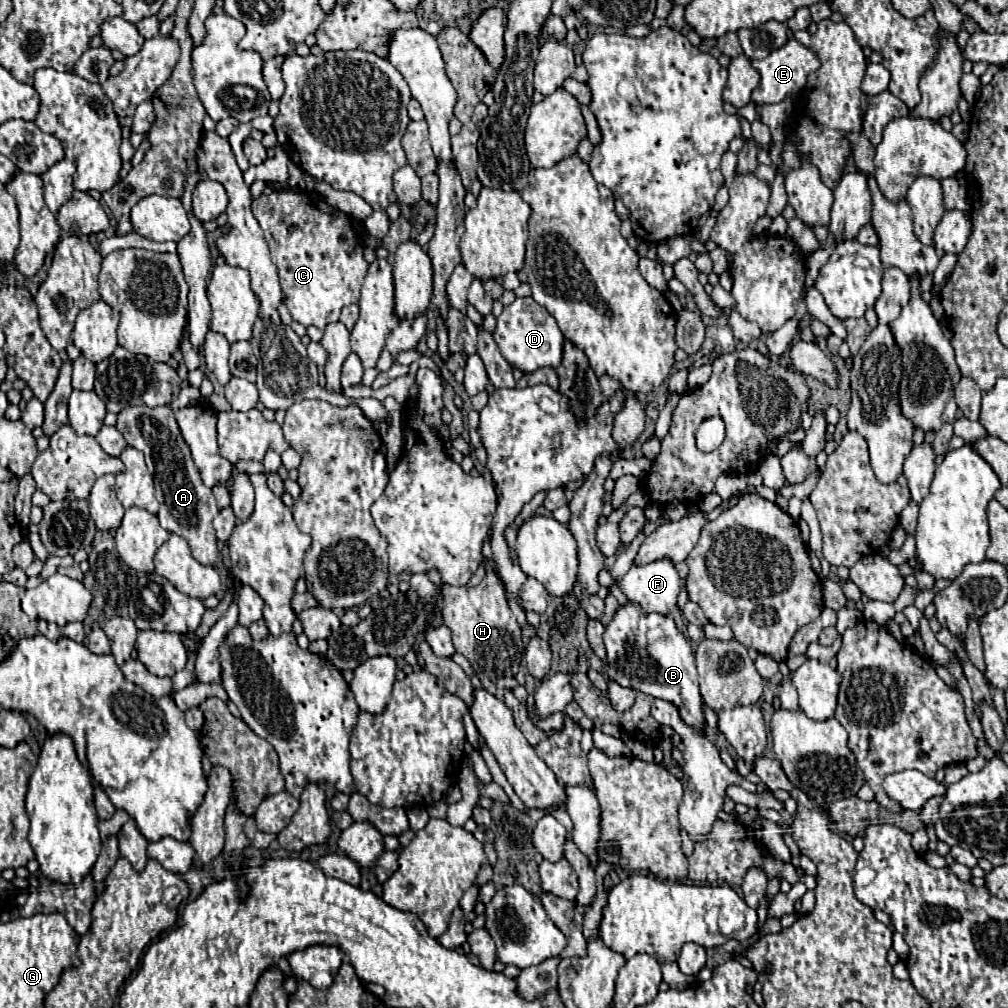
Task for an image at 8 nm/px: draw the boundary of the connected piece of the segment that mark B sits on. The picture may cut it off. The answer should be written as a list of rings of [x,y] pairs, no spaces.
[[[627,602],[627,606],[617,610],[603,638],[607,648],[605,672],[611,680],[619,682],[621,686],[627,686],[675,704],[685,724],[693,726],[697,732],[705,732],[703,698],[697,682],[695,656],[693,656],[691,644],[677,630],[671,616],[661,616],[661,614],[645,616],[637,604]]]

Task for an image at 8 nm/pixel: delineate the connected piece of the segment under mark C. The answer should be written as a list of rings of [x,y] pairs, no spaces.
[[[275,190],[269,196],[259,196],[257,200],[253,200],[253,214],[265,232],[265,240],[269,242],[271,258],[281,280],[283,302],[289,308],[293,320],[301,322],[303,326],[313,324],[319,330],[325,330],[329,322],[339,320],[343,306],[359,302],[359,290],[369,264],[363,258],[363,240],[347,214],[339,212],[337,208],[329,206],[309,192],[293,190]]]

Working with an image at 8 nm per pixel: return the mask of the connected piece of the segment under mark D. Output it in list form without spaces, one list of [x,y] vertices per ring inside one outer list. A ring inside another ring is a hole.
[[[531,296],[517,298],[513,304],[505,306],[501,316],[497,318],[497,328],[493,330],[493,338],[507,362],[513,368],[519,368],[525,374],[531,374],[543,366],[557,368],[563,358],[563,344],[565,338],[551,314],[543,310]]]

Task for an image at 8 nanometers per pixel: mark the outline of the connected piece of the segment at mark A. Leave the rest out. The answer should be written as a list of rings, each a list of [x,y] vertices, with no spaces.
[[[129,406],[117,414],[115,428],[125,436],[127,444],[145,454],[145,462],[155,480],[159,508],[159,522],[165,530],[183,536],[189,542],[193,558],[201,564],[217,562],[217,538],[213,530],[213,518],[219,512],[211,488],[201,482],[199,470],[191,458],[191,452],[175,422],[175,414],[169,406]]]

